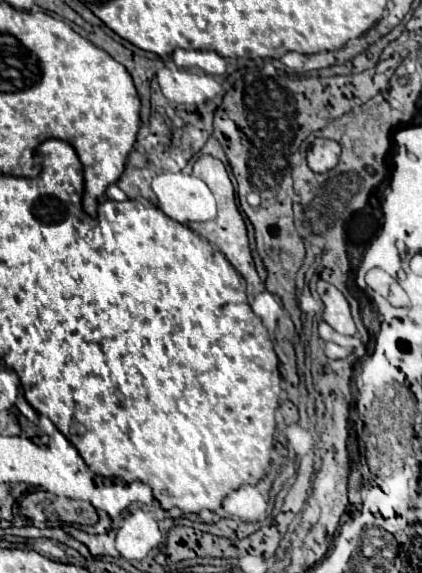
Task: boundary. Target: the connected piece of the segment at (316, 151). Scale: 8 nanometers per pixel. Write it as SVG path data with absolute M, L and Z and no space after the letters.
M314 139L312 147L308 151L308 165L316 173L330 171L336 167L340 157L340 145L332 139Z

